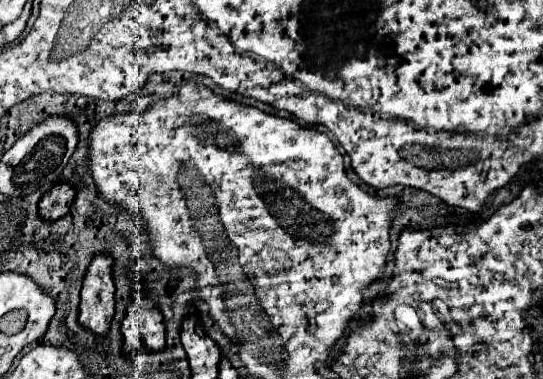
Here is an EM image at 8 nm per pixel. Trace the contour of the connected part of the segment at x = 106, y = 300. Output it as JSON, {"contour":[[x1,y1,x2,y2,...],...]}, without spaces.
{"contour":[[97,253,91,261,81,289,79,323,99,335,109,331,115,313,115,283,113,283,113,257]]}

